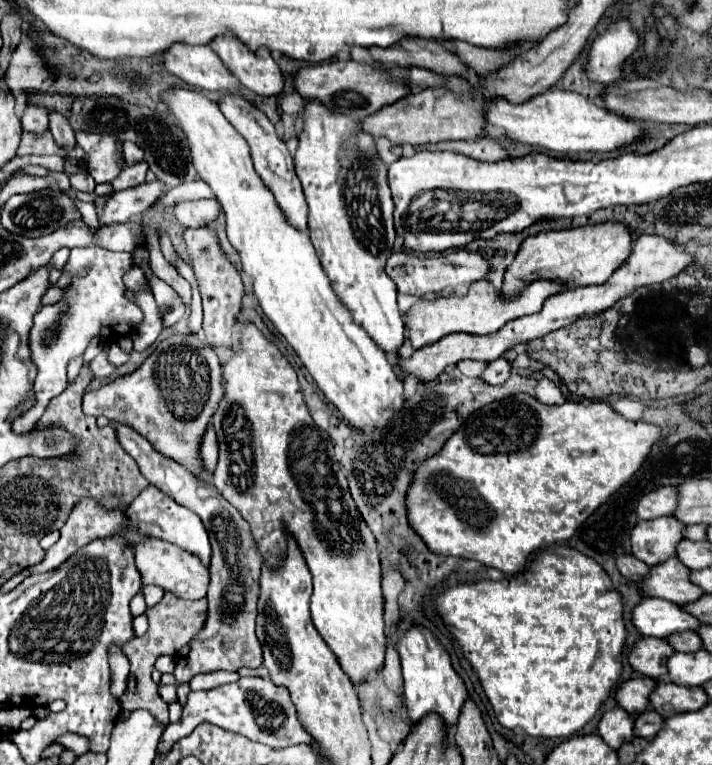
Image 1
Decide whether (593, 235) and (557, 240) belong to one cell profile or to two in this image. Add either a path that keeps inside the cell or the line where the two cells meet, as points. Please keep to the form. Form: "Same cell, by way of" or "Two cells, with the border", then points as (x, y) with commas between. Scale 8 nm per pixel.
Same cell, by way of (577, 240)

